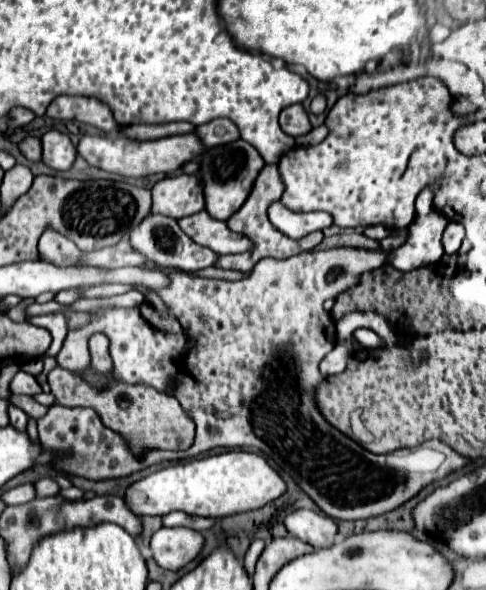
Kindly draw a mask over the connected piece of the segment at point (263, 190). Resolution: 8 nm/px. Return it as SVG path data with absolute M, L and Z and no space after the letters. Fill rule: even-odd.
M264 165L246 203L226 221L232 231L250 237L254 249L242 255L222 255L216 265L240 271L248 271L255 265L250 277L226 281L170 269L168 287L150 289L136 285L142 293L156 293L166 307L166 315L160 315L150 297L146 297L140 307L96 309L92 311L90 323L68 331L56 355L58 367L82 375L98 391L106 389L110 379L168 391L184 403L184 409L196 423L194 445L186 451L150 449L134 455L128 441L102 425L94 409L50 407L50 411L38 419L38 439L46 449L66 453L62 459L54 457L56 469L86 479L112 479L144 469L150 455L154 465L160 461L190 459L214 447L256 447L284 469L326 515L356 521L400 507L428 483L468 463L466 457L454 453L442 441L426 441L412 449L374 455L322 417L314 401L316 389L324 381L318 363L332 351L336 337L334 319L322 305L328 297L336 297L358 285L360 275L378 269L388 255L350 247L312 251L322 241L322 231L314 231L298 241L286 237L266 215L270 203L278 201L282 191L284 183L278 175L278 167ZM336 265L342 273L334 281L326 281L326 273ZM98 331L110 339L114 363L110 375L96 373L90 367L88 341L90 335ZM184 345L190 347L188 353L180 353Z

